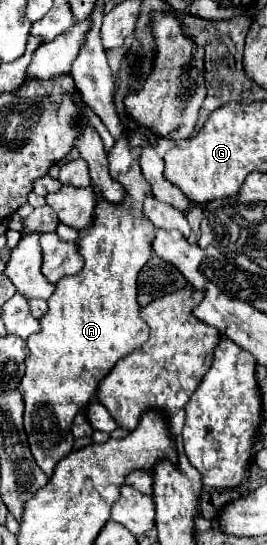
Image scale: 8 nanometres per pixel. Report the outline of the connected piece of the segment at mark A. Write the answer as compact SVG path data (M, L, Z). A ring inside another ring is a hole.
M127 140L115 142L115 146L109 150L109 172L111 172L111 178L115 178L119 184L123 184L123 188L127 190L127 198L125 198L125 202L121 202L121 204L111 204L111 202L105 202L105 200L99 200L99 202L97 202L97 208L95 208L95 222L93 222L91 228L85 230L87 234L83 234L83 238L79 238L79 252L81 252L81 256L85 258L83 270L81 270L79 274L65 276L65 278L61 278L61 280L57 282L57 290L55 290L53 296L47 300L47 302L49 302L49 312L41 318L41 332L29 336L29 340L27 340L29 356L27 356L27 360L25 360L25 376L21 378L21 386L19 386L19 390L21 390L21 394L23 394L23 400L25 400L25 434L27 434L29 448L31 448L31 454L33 454L35 462L39 464L39 468L41 468L47 476L51 476L53 470L55 470L55 464L57 464L59 460L63 460L63 458L73 450L75 438L73 438L73 434L71 434L71 424L73 424L75 414L77 414L79 410L83 410L83 408L91 402L91 398L93 398L95 392L97 392L99 382L109 374L109 370L115 366L115 362L121 360L121 358L125 358L125 356L131 354L133 350L141 348L141 346L147 342L147 338L149 338L149 326L147 326L145 320L139 316L139 304L137 304L137 274L139 274L139 270L145 266L145 262L151 258L151 240L153 240L153 236L155 236L155 226L151 226L151 222L147 222L147 220L143 218L143 200L145 200L145 196L149 194L149 186L147 186L147 182L145 182L145 178L143 178L143 174L141 174L141 168L139 168L139 154L141 154L141 150L139 150L139 148L129 148Z

